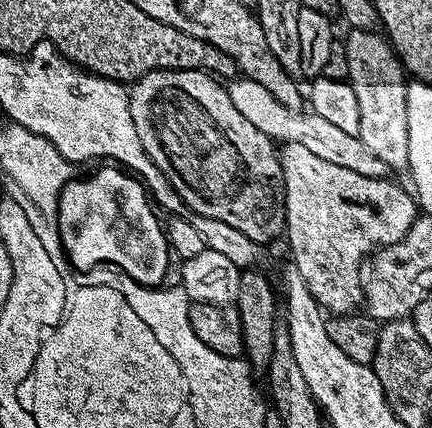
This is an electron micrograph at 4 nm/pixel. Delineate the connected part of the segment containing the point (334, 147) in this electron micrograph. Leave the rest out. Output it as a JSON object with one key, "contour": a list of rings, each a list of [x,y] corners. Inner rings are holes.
{"contour":[[[237,76],[227,83],[226,89],[230,100],[234,102],[234,108],[238,108],[238,112],[242,112],[242,116],[246,116],[246,120],[250,120],[250,124],[254,124],[254,128],[258,128],[258,132],[272,139],[273,143],[302,144],[305,148],[310,148],[314,156],[319,156],[329,164],[339,164],[341,168],[350,168],[350,172],[359,172],[362,176],[382,178],[389,173],[388,165],[378,156],[374,156],[374,152],[370,152],[370,148],[362,144],[359,136],[350,132],[341,132],[336,125],[328,123],[323,116],[290,110],[278,104],[278,100],[274,100],[274,96],[270,96],[270,92],[262,88],[262,84]]]}

